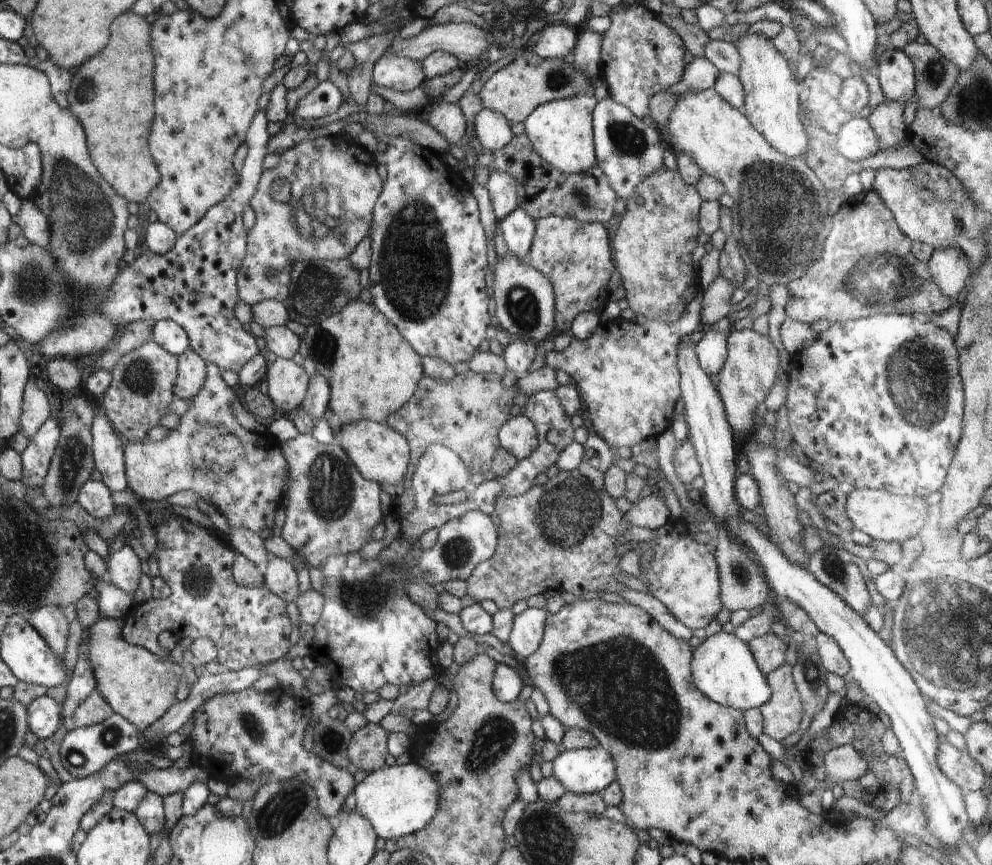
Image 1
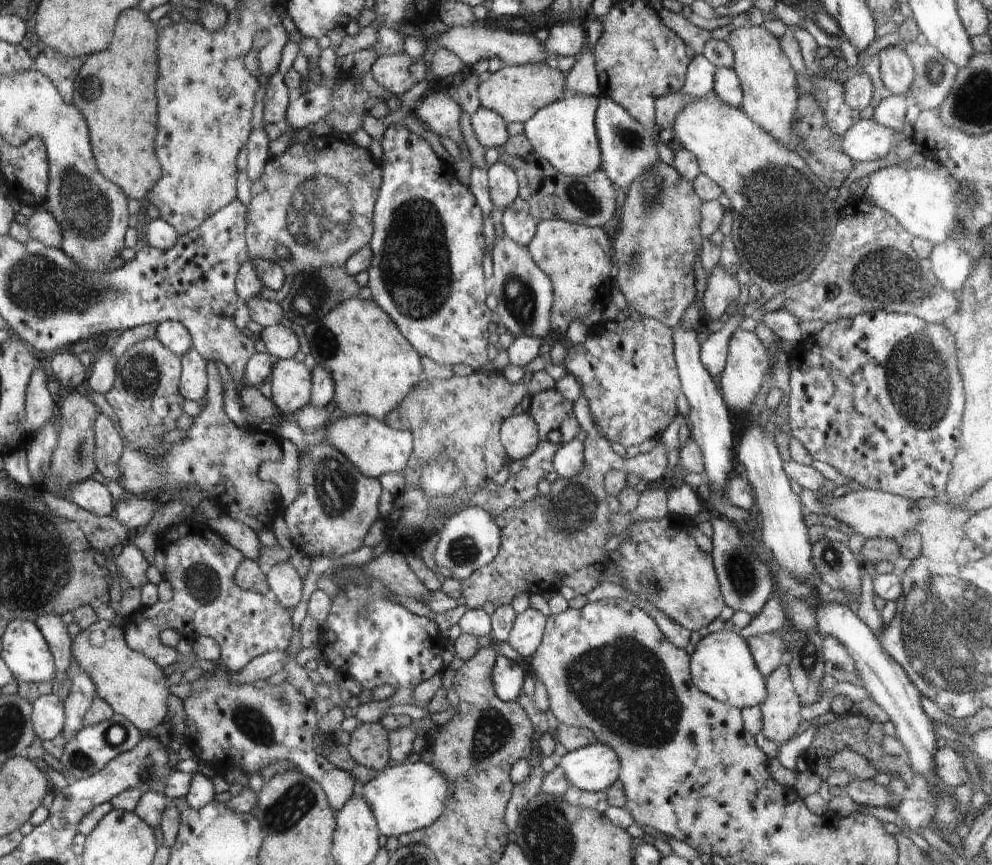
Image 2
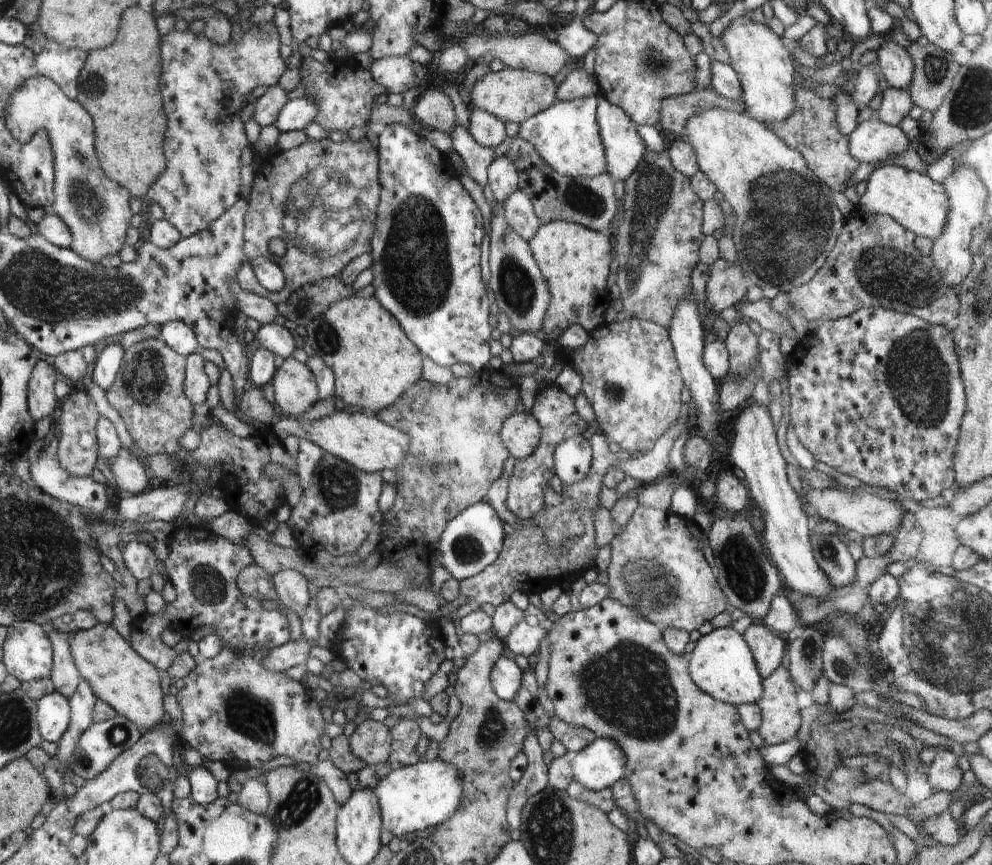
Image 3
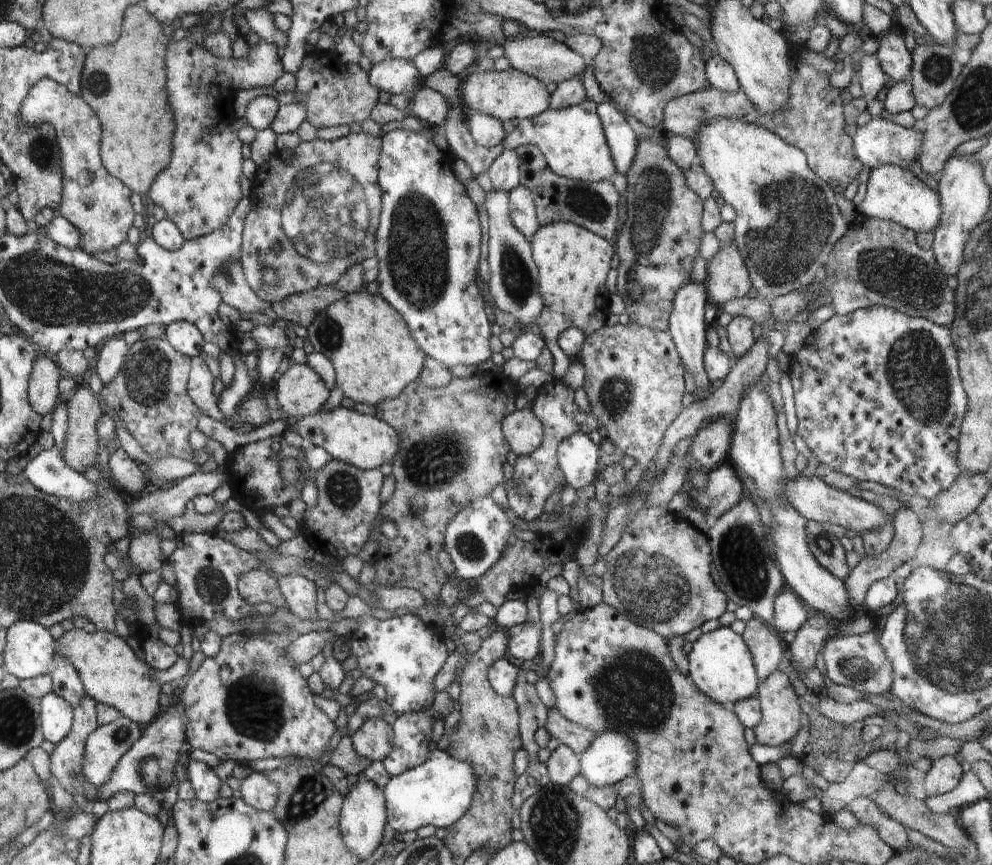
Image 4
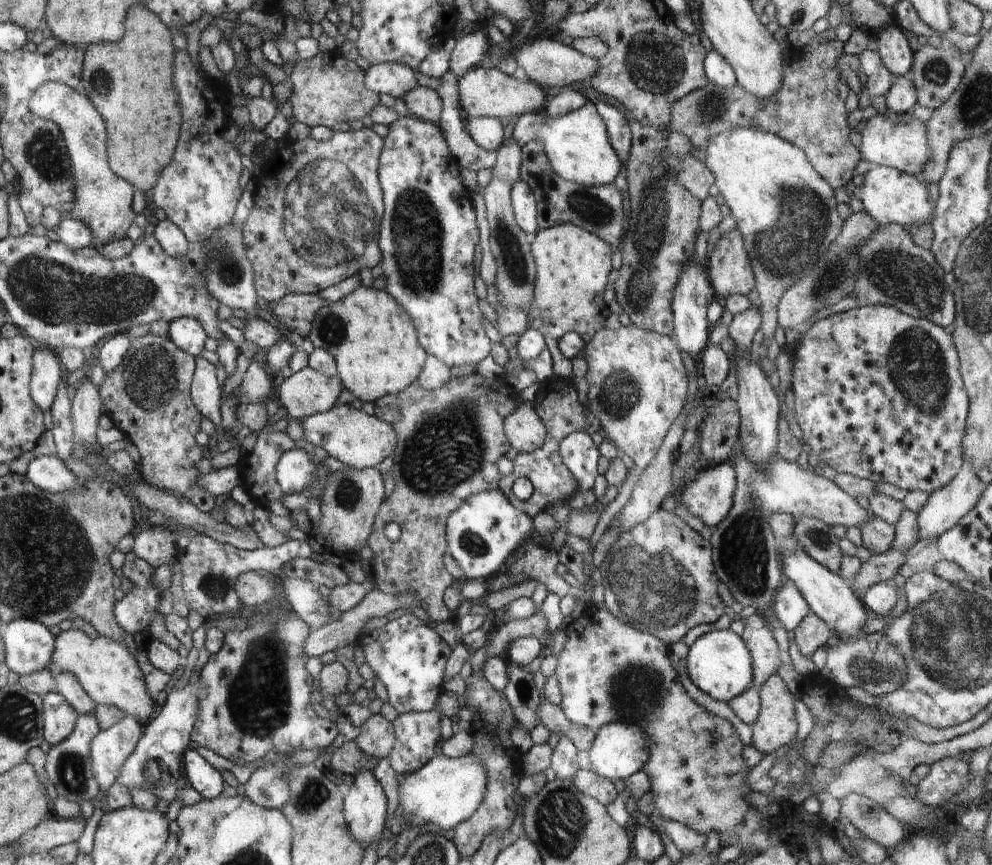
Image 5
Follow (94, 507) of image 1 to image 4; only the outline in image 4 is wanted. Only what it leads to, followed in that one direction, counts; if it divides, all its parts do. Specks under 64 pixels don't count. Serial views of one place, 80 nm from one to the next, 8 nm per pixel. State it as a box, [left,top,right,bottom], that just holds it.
[23,446,97,503]

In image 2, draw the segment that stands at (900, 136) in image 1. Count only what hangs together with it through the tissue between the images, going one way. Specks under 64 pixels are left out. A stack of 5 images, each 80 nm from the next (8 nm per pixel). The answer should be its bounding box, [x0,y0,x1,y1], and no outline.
[873,94,911,132]

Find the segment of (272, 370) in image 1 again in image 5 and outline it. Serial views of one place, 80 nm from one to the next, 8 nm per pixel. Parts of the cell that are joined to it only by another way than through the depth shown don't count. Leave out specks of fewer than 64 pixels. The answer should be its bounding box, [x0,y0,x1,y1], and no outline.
[276,367,343,422]

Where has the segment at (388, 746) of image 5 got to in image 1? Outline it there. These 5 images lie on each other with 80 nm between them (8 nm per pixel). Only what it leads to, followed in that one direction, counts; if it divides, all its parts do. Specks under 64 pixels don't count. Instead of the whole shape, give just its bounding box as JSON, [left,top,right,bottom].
[347,723,386,772]

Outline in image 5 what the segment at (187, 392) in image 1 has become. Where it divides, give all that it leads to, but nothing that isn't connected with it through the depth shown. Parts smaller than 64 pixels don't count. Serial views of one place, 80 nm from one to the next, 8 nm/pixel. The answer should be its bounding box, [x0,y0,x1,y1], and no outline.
[192,356,222,427]

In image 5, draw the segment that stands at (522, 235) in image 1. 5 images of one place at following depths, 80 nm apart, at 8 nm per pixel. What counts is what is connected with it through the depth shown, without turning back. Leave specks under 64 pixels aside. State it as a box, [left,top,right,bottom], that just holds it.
[511,180,539,237]

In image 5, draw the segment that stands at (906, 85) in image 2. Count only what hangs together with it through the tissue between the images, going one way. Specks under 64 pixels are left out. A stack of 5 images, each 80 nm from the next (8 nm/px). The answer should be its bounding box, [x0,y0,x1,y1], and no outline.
[873,26,913,77]

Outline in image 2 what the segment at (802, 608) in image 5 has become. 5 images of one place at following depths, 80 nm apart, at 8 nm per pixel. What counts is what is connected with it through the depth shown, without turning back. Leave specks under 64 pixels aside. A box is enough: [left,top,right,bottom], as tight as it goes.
[738,596,789,640]

